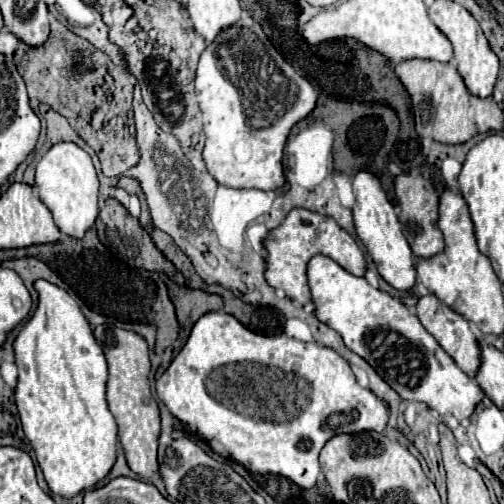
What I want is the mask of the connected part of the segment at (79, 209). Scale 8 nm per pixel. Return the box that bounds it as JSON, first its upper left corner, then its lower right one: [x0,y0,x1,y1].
[35,142,99,238]

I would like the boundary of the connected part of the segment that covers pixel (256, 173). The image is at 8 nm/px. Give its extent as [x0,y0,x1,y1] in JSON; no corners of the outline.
[197,16,318,190]

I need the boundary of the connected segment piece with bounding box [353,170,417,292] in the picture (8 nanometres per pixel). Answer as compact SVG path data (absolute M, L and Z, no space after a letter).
M359 172L353 178L353 192L355 192L355 204L353 204L353 218L355 218L355 230L361 242L365 244L371 260L377 266L377 272L385 282L389 282L397 290L411 292L415 288L417 270L415 270L415 258L407 244L407 238L403 236L399 218L387 200L379 180L369 172Z

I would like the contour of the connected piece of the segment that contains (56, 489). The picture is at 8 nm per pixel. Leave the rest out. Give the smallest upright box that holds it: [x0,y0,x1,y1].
[13,280,117,498]

